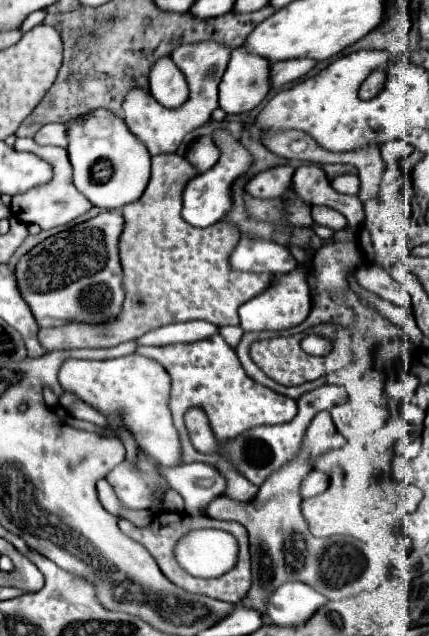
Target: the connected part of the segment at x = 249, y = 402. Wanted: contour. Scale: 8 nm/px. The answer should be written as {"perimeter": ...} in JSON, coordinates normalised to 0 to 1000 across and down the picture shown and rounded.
{"perimeter":[[[501,525],[483,535],[445,538],[445,541],[394,541],[394,544],[375,544],[375,547],[319,544],[315,553],[329,557],[329,560],[366,566],[380,579],[389,579],[389,585],[399,591],[403,607],[399,607],[394,642],[399,642],[399,651],[403,651],[403,667],[408,667],[408,673],[417,679],[417,689],[422,689],[422,730],[478,726],[478,730],[506,736],[520,745],[520,752],[529,755],[529,767],[524,767],[520,780],[529,780],[538,786],[552,786],[552,789],[590,786],[594,777],[604,774],[604,767],[594,761],[585,761],[571,748],[548,742],[548,736],[534,730],[534,723],[524,723],[510,714],[469,714],[450,704],[450,698],[441,695],[436,673],[427,667],[427,651],[445,638],[469,638],[487,654],[487,664],[497,670],[501,686],[510,692],[534,692],[534,689],[548,689],[557,679],[571,679],[576,673],[590,673],[590,670],[604,670],[604,667],[674,664],[692,651],[692,629],[669,626],[660,619],[646,619],[632,610],[585,597],[566,585],[548,550],[538,550],[515,535],[510,525]]]}

